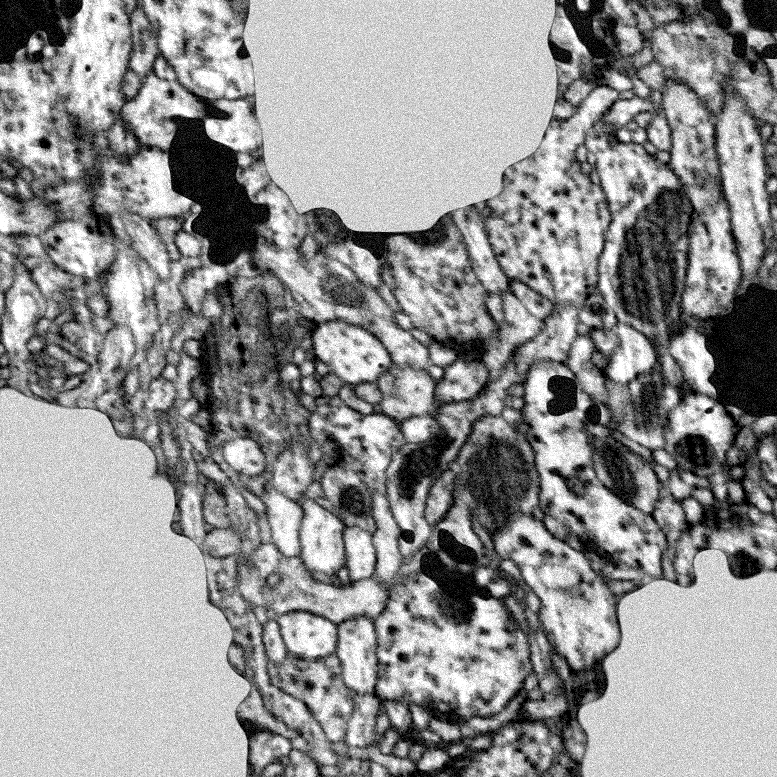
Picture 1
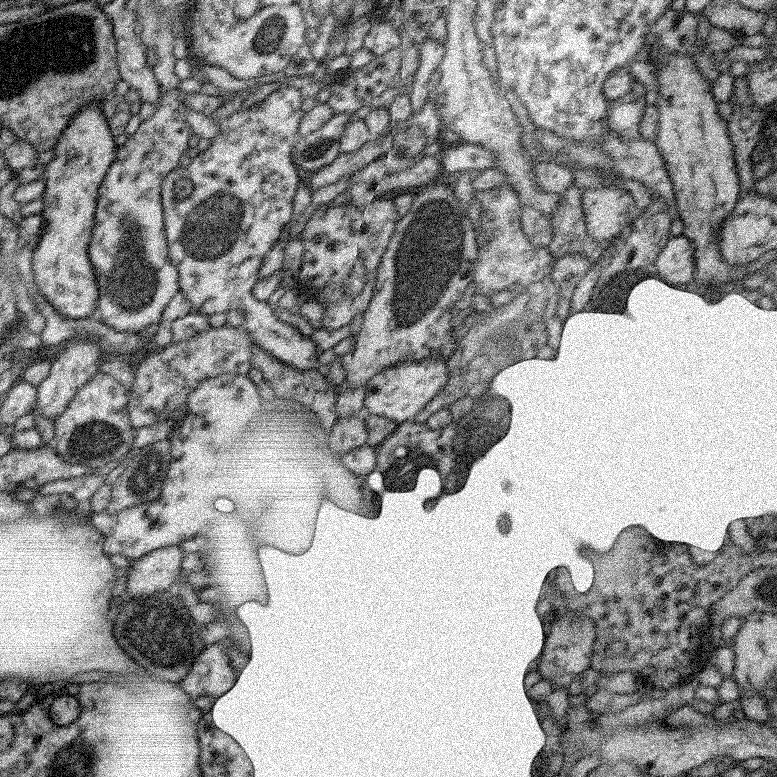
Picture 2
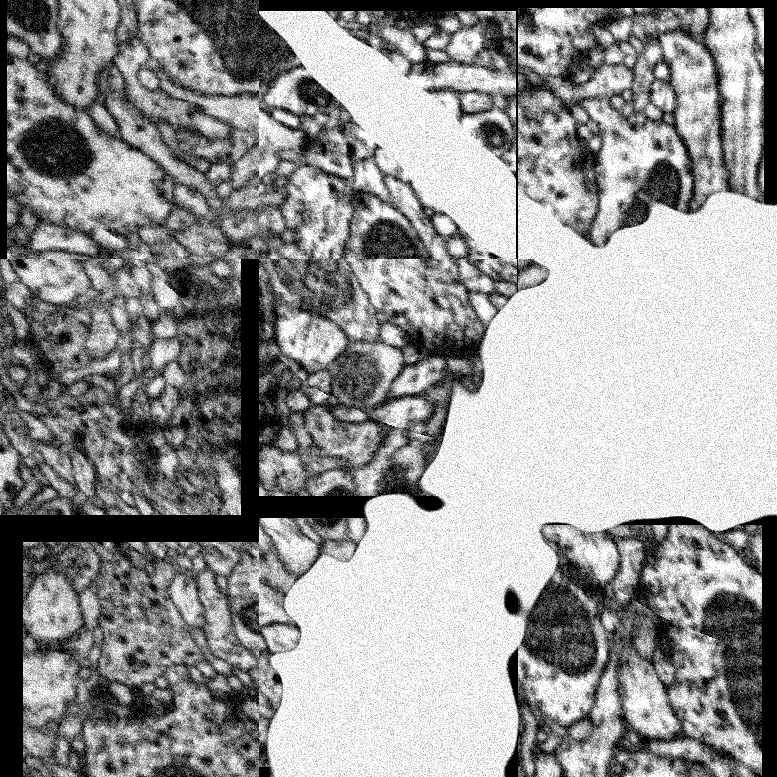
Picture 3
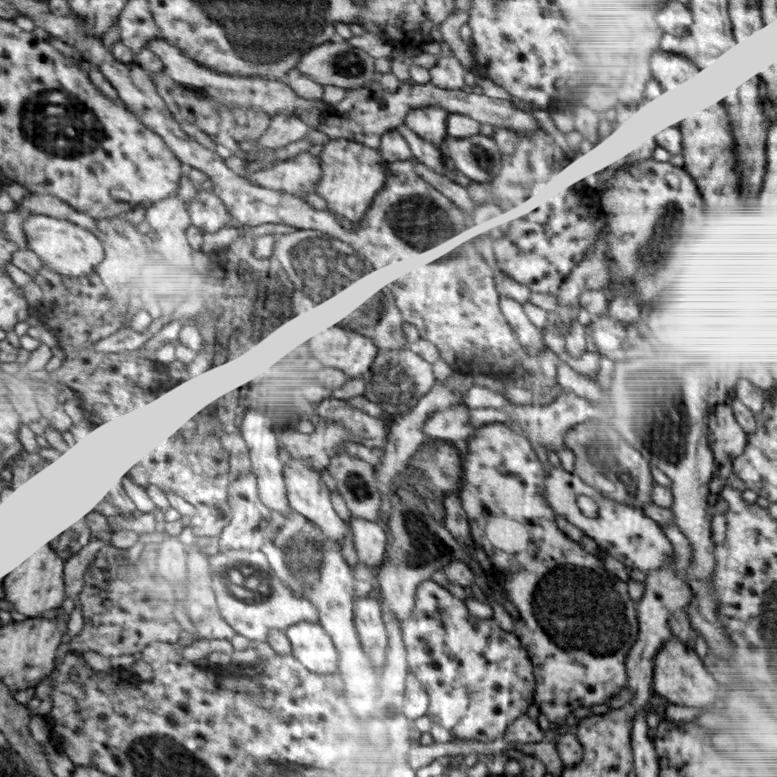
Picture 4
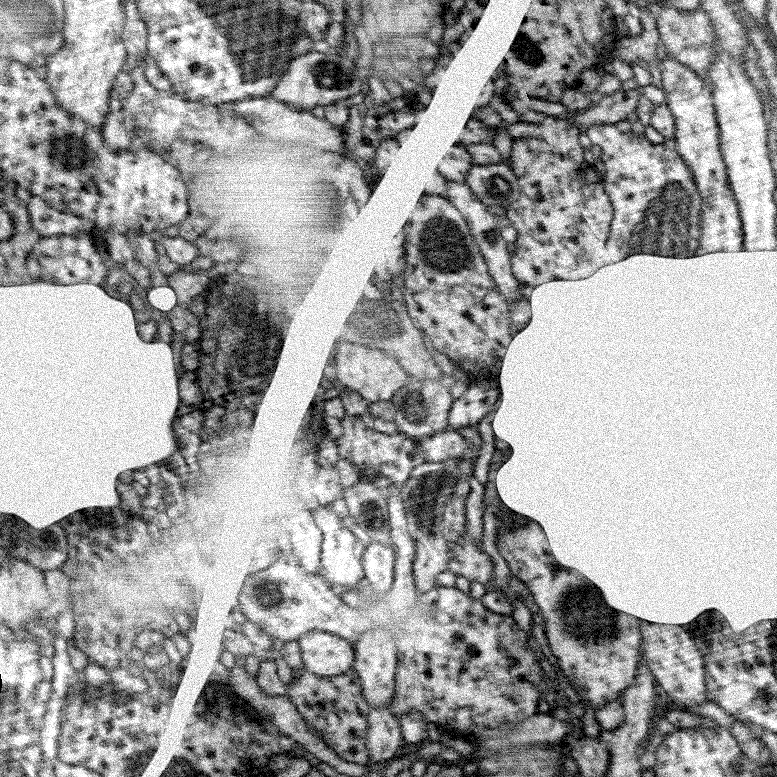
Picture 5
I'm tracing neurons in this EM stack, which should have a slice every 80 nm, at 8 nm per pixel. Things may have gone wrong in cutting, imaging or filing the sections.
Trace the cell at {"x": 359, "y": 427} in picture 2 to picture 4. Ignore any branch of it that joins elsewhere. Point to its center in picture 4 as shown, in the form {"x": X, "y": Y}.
{"x": 399, "y": 380}

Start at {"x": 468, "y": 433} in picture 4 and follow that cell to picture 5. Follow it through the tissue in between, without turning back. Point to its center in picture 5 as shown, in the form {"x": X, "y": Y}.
{"x": 441, "y": 448}

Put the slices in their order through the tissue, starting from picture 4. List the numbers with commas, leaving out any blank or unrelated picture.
4, 3, 5, 1, 2

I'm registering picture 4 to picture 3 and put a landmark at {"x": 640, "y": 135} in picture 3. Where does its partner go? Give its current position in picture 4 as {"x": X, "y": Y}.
{"x": 645, "y": 174}

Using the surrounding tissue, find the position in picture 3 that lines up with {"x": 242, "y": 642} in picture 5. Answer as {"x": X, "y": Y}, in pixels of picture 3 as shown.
{"x": 248, "y": 664}

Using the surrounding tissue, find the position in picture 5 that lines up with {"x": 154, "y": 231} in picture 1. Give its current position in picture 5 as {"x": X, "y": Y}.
{"x": 149, "y": 240}

